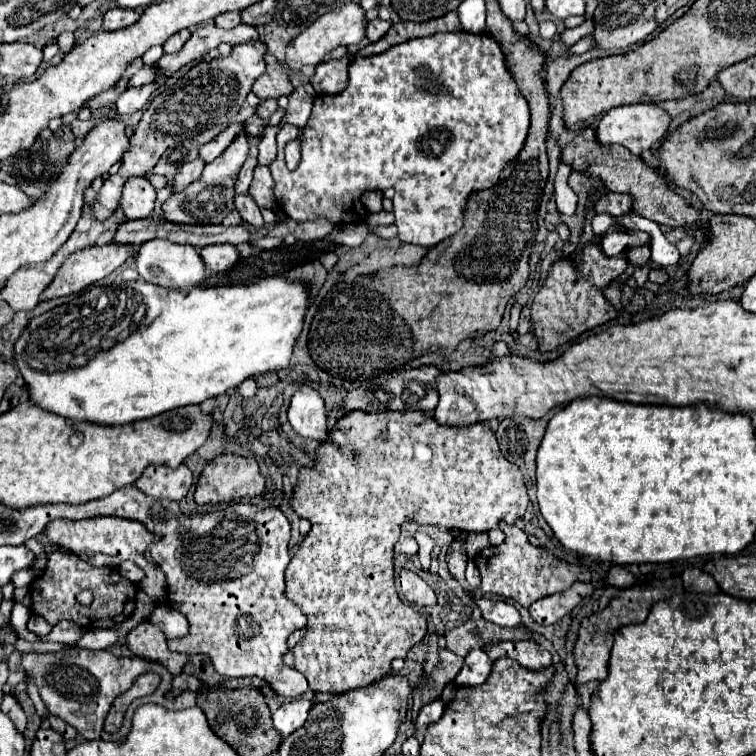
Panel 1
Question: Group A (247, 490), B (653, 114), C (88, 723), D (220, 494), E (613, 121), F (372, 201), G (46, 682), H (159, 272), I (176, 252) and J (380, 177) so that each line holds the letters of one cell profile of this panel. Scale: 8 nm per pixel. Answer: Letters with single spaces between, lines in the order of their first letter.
A D
B E
C G
F
H I
J

